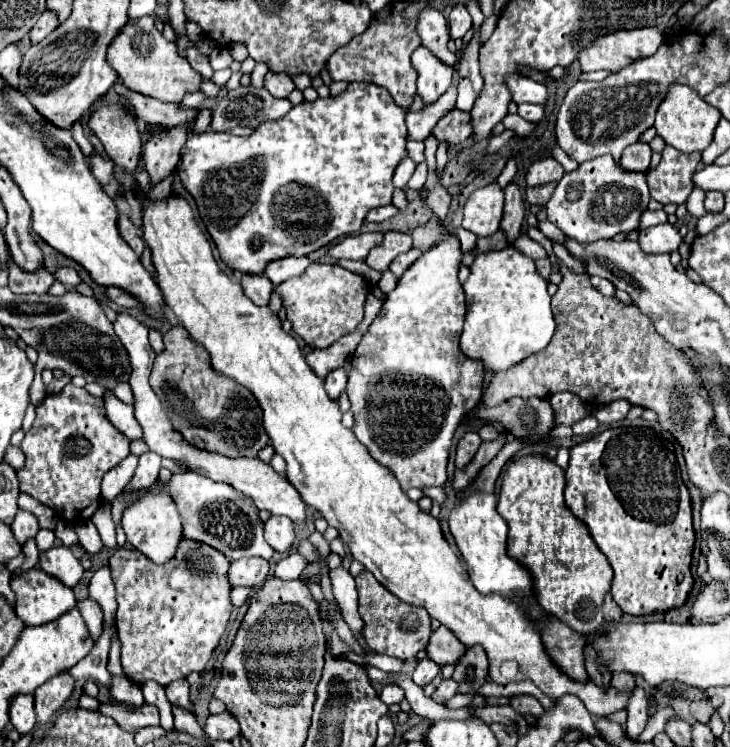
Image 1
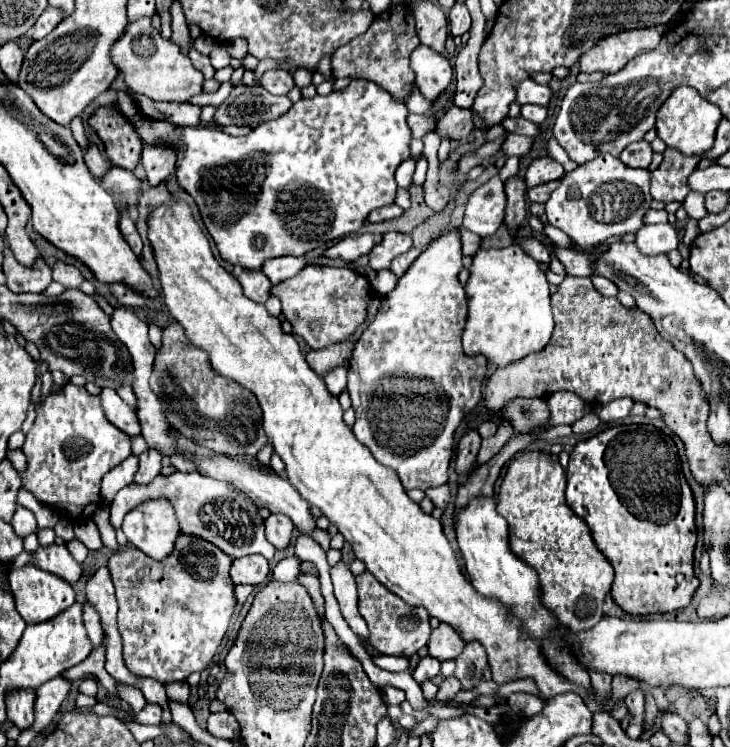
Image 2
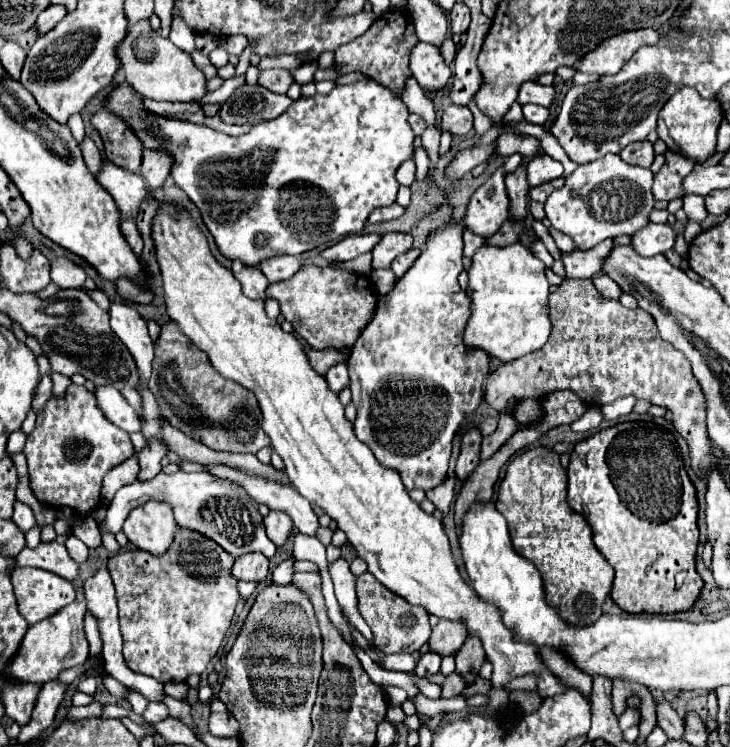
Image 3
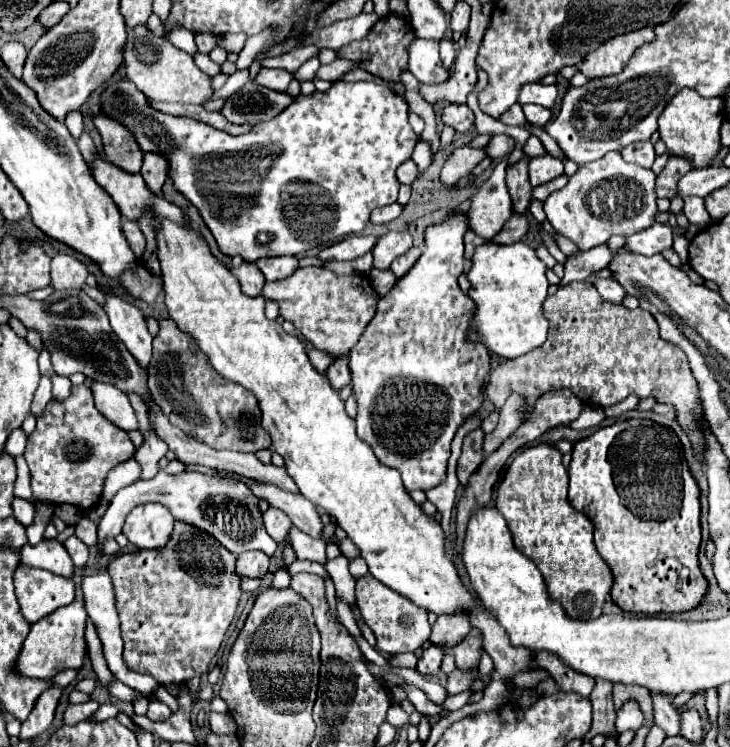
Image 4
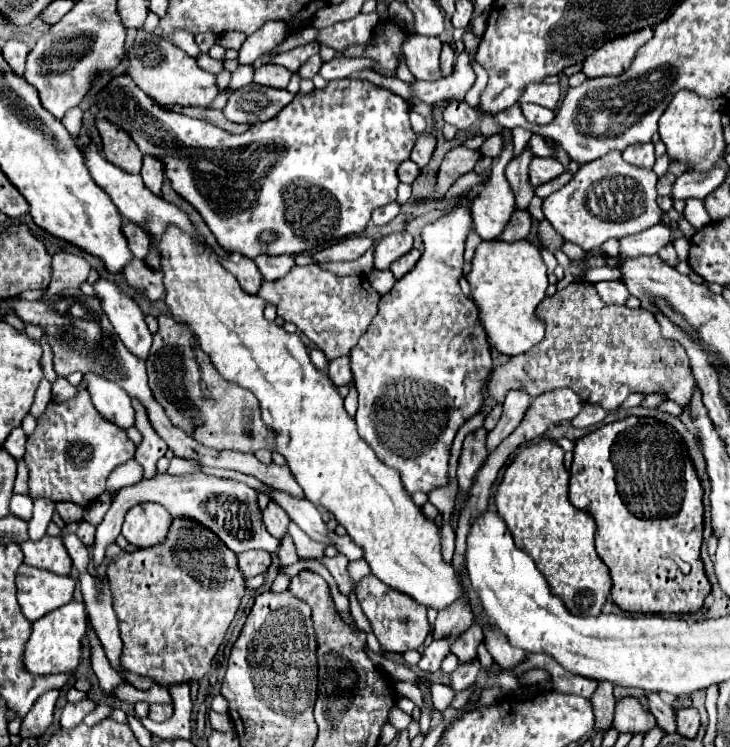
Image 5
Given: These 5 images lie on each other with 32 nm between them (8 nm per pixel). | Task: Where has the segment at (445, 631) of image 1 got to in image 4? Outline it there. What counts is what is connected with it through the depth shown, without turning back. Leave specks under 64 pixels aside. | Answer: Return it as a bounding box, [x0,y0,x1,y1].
[430,610,470,650]

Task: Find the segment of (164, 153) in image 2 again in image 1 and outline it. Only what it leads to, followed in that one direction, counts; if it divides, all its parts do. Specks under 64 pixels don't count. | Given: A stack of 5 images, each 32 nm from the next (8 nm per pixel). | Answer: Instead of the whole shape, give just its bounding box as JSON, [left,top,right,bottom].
[144,126,188,186]

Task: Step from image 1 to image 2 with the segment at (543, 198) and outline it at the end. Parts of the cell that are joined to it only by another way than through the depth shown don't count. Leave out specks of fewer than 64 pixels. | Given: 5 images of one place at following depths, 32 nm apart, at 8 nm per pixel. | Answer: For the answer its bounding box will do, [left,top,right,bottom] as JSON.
[528,180,560,204]

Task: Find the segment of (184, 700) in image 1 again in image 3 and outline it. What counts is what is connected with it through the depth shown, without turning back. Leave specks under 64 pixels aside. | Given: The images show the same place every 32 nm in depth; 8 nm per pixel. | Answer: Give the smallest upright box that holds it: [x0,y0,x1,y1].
[164,682,189,700]

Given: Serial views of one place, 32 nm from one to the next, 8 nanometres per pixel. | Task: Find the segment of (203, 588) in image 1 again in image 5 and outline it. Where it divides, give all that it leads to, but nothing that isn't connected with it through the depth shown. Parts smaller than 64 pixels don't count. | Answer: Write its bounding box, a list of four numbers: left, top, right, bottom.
[106,518,246,688]

